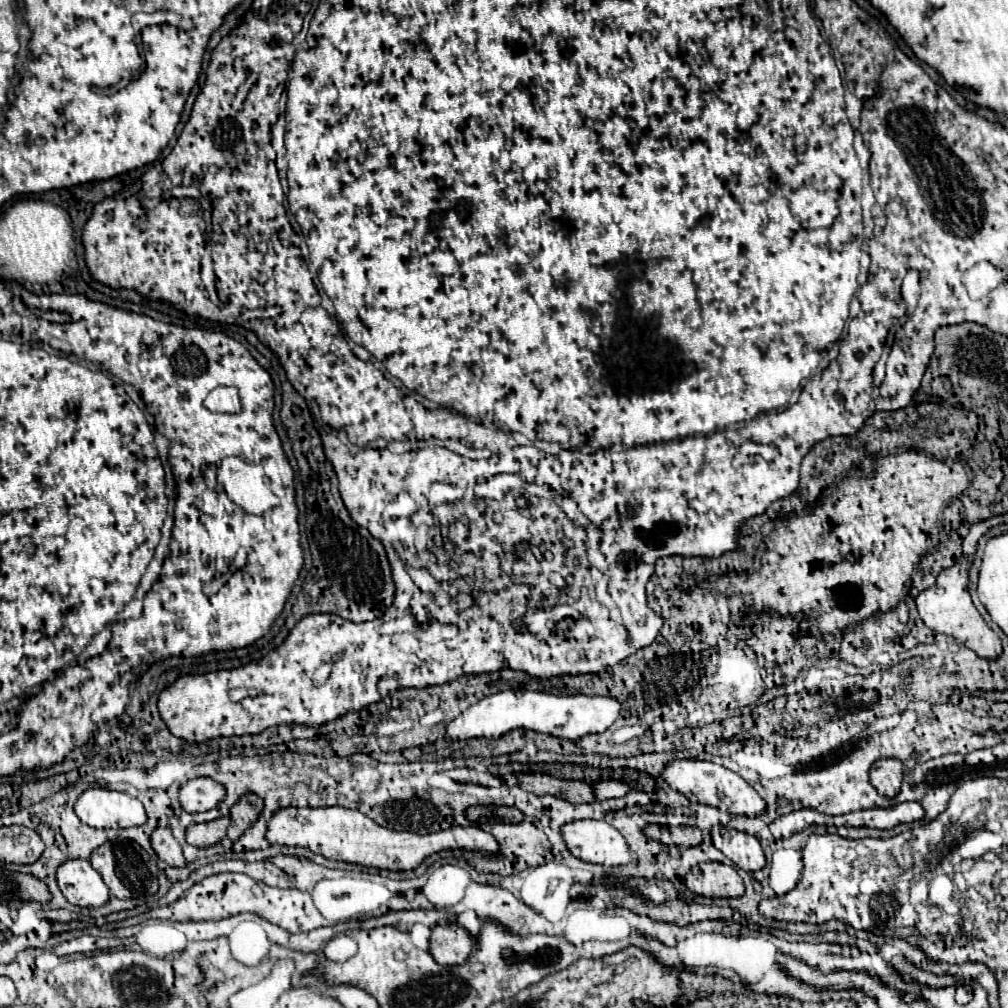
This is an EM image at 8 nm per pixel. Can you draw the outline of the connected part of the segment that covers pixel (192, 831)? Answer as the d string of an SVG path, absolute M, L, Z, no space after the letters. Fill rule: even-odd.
M219 817L209 823L195 823L187 827L187 843L195 847L209 847L219 843L229 827L229 817Z

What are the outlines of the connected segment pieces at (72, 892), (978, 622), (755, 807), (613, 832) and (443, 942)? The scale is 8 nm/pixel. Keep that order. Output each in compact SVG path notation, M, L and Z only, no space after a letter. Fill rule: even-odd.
M71 859L59 865L57 885L65 899L77 907L101 907L109 899L107 885L85 859Z
M963 561L963 565L955 563L953 567L941 571L937 575L937 583L917 595L917 599L915 599L917 611L923 619L923 623L929 629L933 629L935 633L955 637L957 641L967 645L971 651L975 651L983 659L995 659L1001 655L1001 639L993 633L993 629L983 621L983 617L975 609L971 595L967 591L967 583L969 583L967 571L969 569L965 569L965 561Z
M675 759L675 761L669 761L663 767L661 777L671 789L687 795L689 801L697 801L697 803L703 803L703 805L719 807L727 813L749 815L749 817L761 815L765 811L765 801L757 795L757 791L741 775L737 775L737 773L733 773L733 771L725 769L723 765L713 763L713 761Z
M579 819L569 821L561 829L563 841L573 857L587 863L601 865L627 865L635 859L623 835L607 821Z
M445 923L445 925L435 925L429 941L429 951L433 959L441 965L461 965L467 961L475 941L457 923Z

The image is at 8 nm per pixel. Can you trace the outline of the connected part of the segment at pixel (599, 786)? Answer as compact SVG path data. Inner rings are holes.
M599 779L597 783L591 783L595 799L603 801L603 799L611 799L611 797L623 797L631 791L631 785L623 779L615 781L615 779Z

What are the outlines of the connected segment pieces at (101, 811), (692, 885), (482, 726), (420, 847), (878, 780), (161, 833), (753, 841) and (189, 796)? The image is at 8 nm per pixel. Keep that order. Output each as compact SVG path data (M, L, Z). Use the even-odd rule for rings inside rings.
M103 787L85 789L75 801L75 813L91 827L133 827L147 821L139 799Z
M717 861L695 865L695 869L687 873L685 885L695 895L703 897L741 897L745 893L739 873L733 867Z
M507 689L483 697L457 719L447 725L447 739L471 739L471 737L501 737L511 729L533 729L555 737L577 741L589 733L603 733L609 729L621 713L621 703L613 697L599 695L551 695L545 691Z
M287 807L277 809L267 821L267 841L271 845L297 845L307 847L327 859L359 863L375 869L407 871L421 865L425 857L443 849L477 849L483 853L495 853L497 841L493 835L481 831L475 825L469 827L449 827L445 831L419 835L409 831L393 831L377 825L359 809L345 807Z
M887 757L887 759L879 759L871 765L871 783L873 787L887 797L897 795L901 781L903 781L903 763L899 759Z
M167 827L155 829L151 835L151 845L153 845L153 851L157 853L157 857L163 859L167 865L171 865L171 867L183 867L185 865L181 845L175 841L171 829L167 829Z
M715 825L715 829L711 829L711 837L715 847L723 851L737 867L757 871L765 865L765 855L757 837L737 829L727 829L723 825Z
M197 777L181 785L179 789L179 803L185 811L197 813L197 811L207 811L215 807L221 799L225 797L223 785L209 777Z

